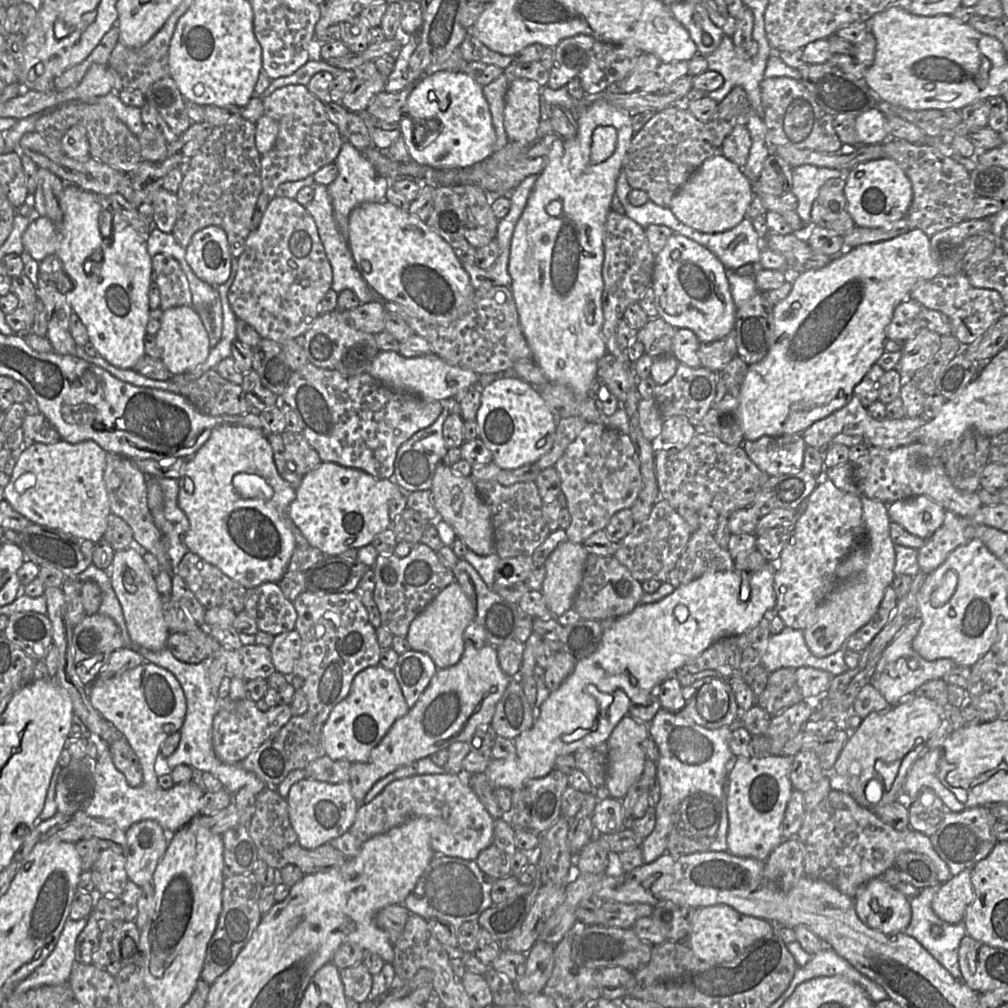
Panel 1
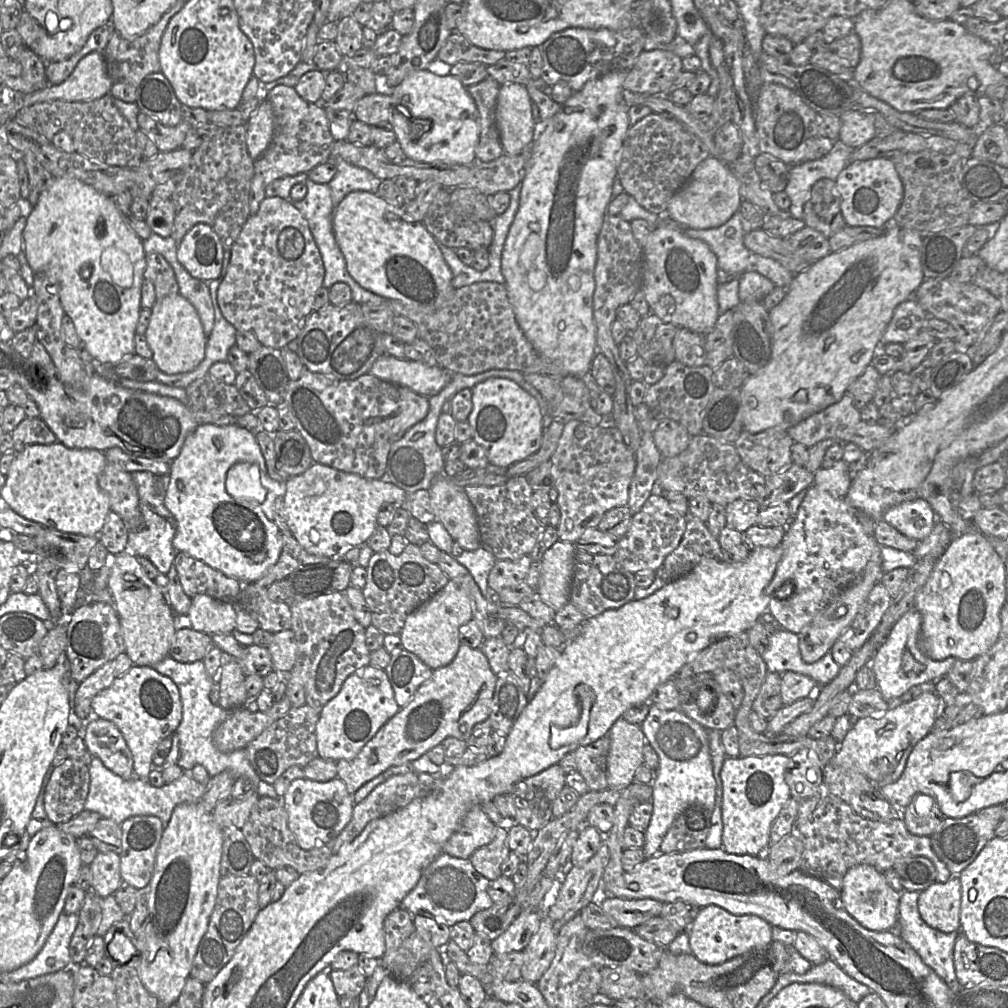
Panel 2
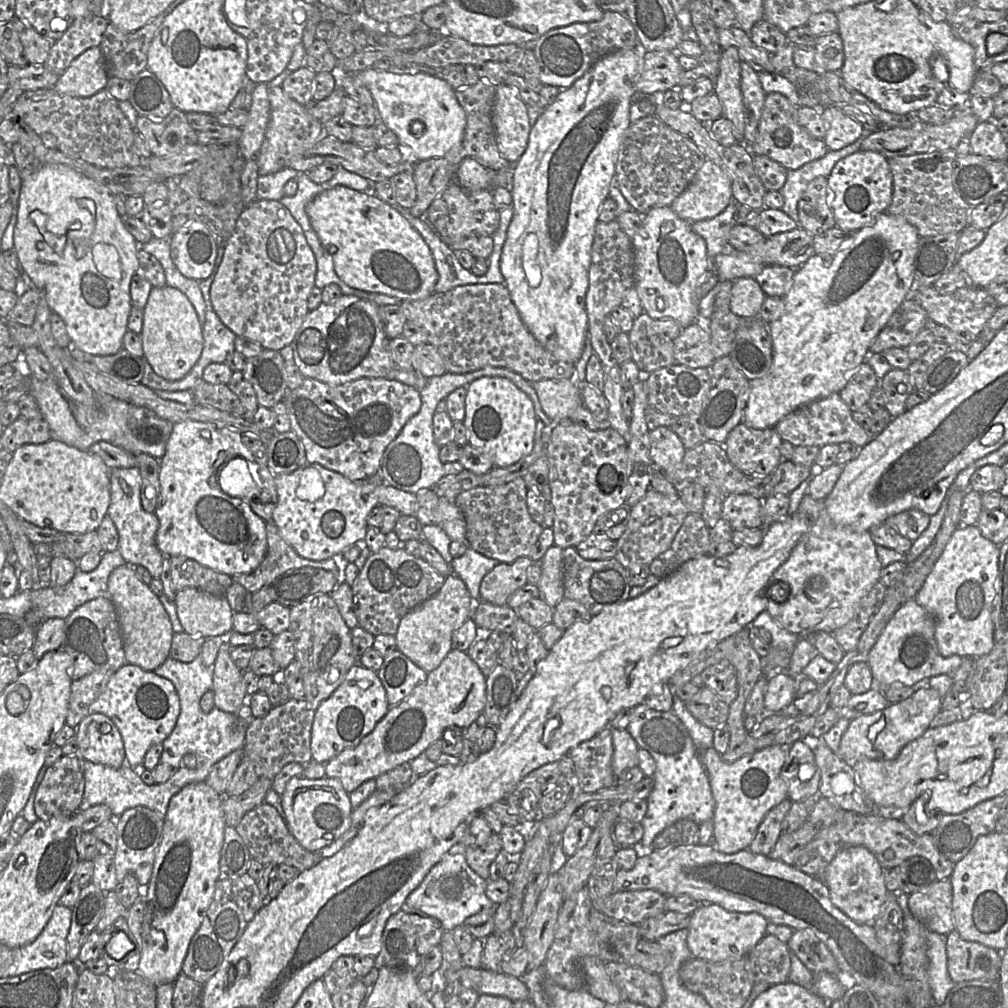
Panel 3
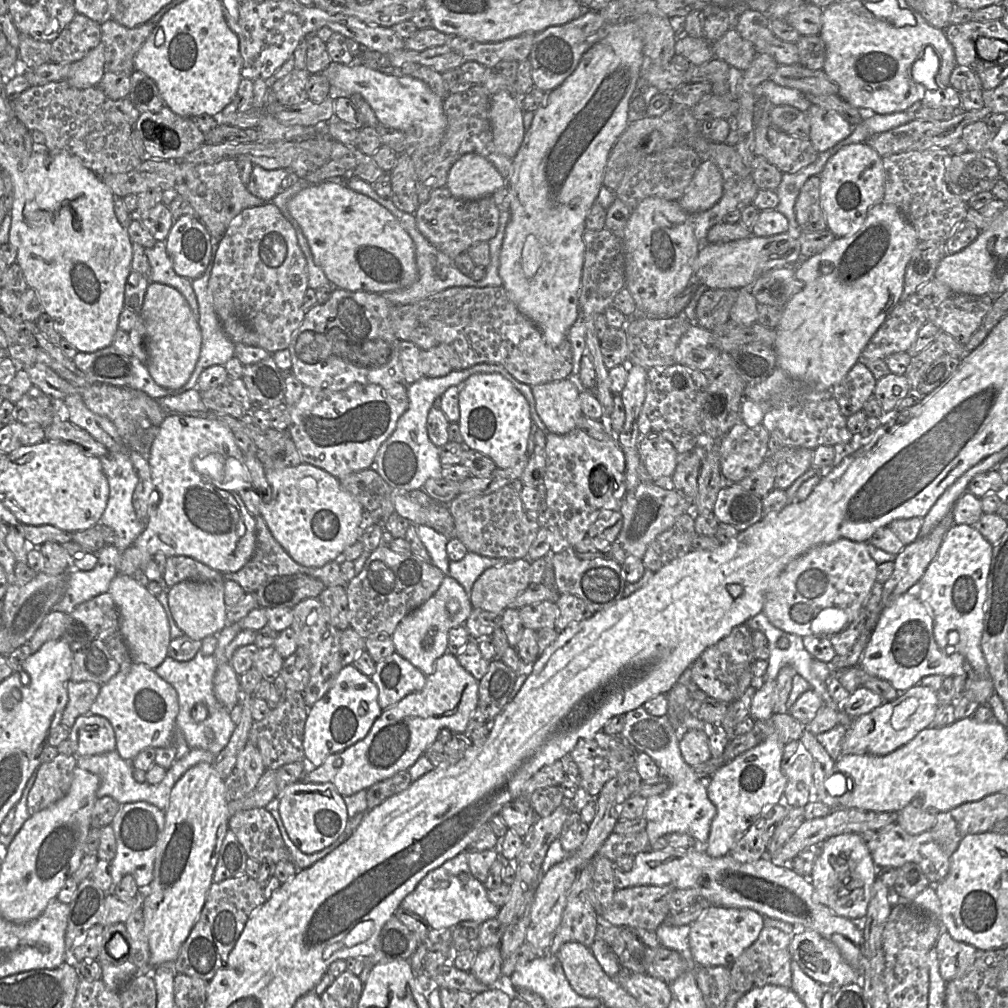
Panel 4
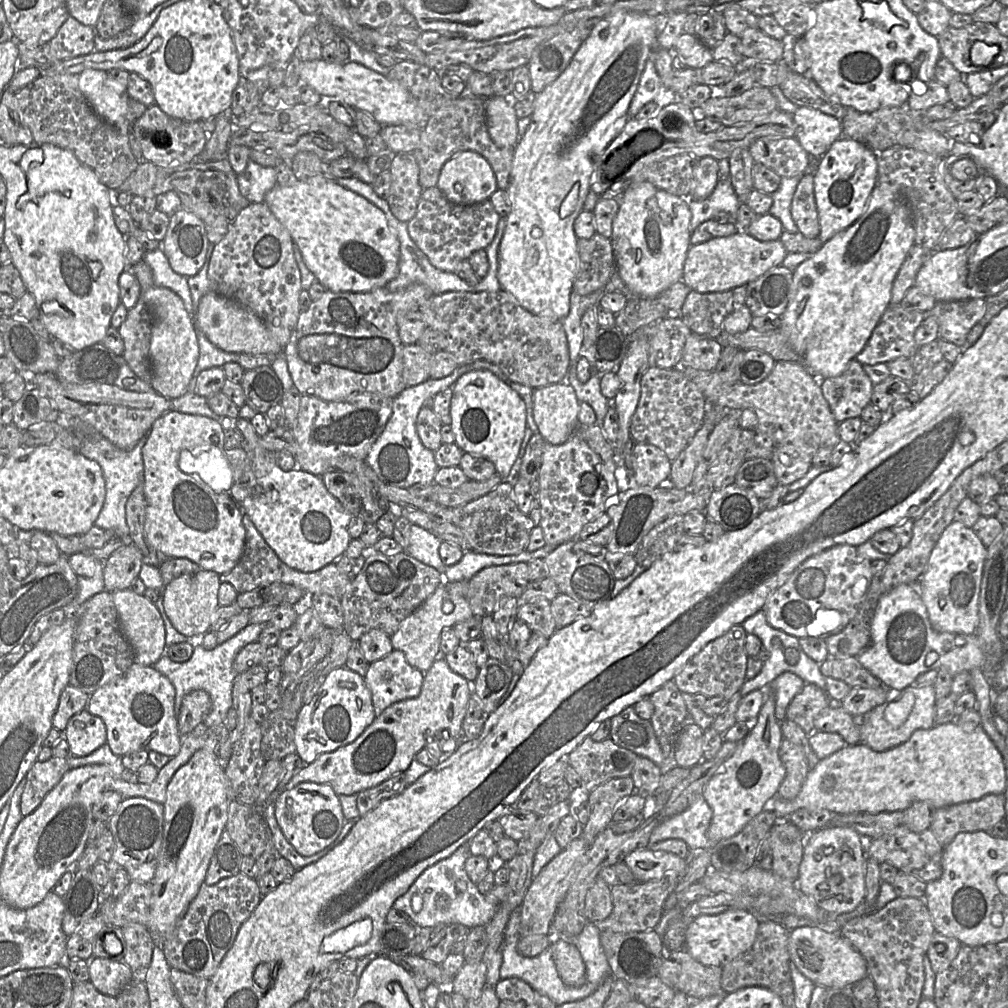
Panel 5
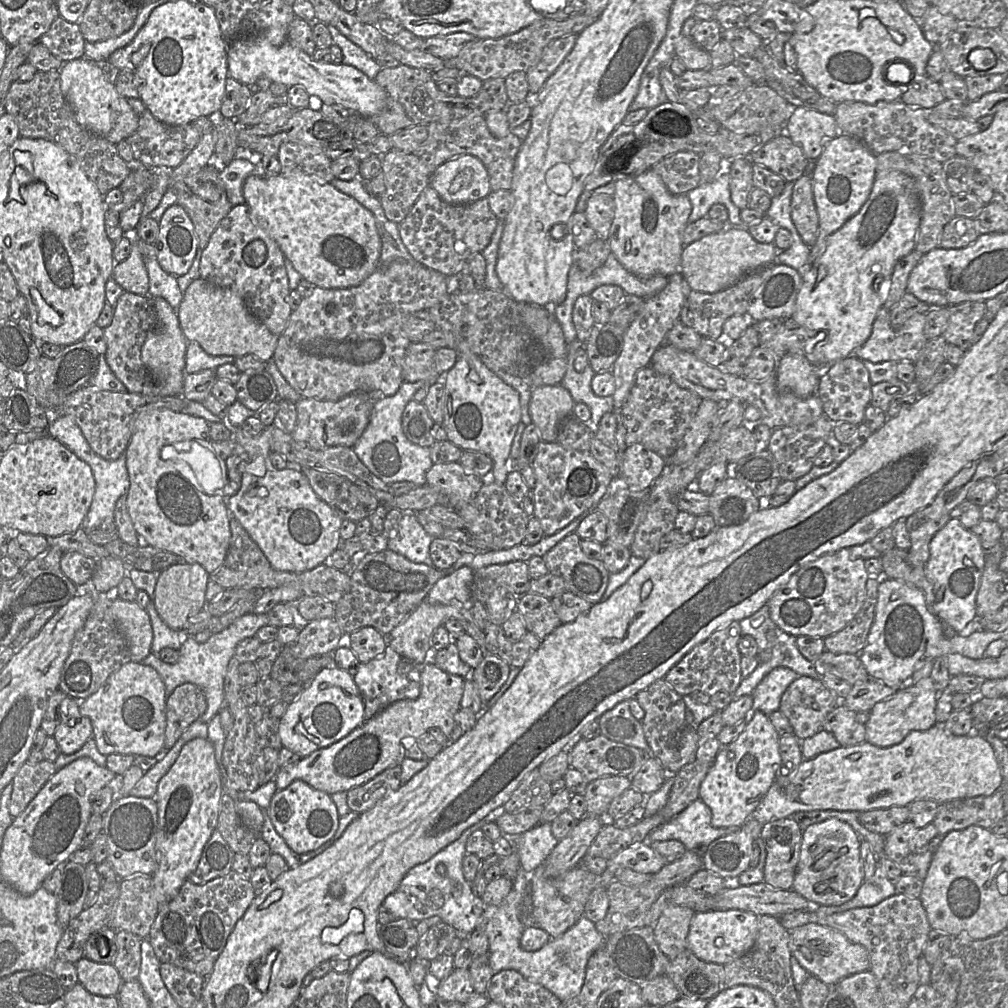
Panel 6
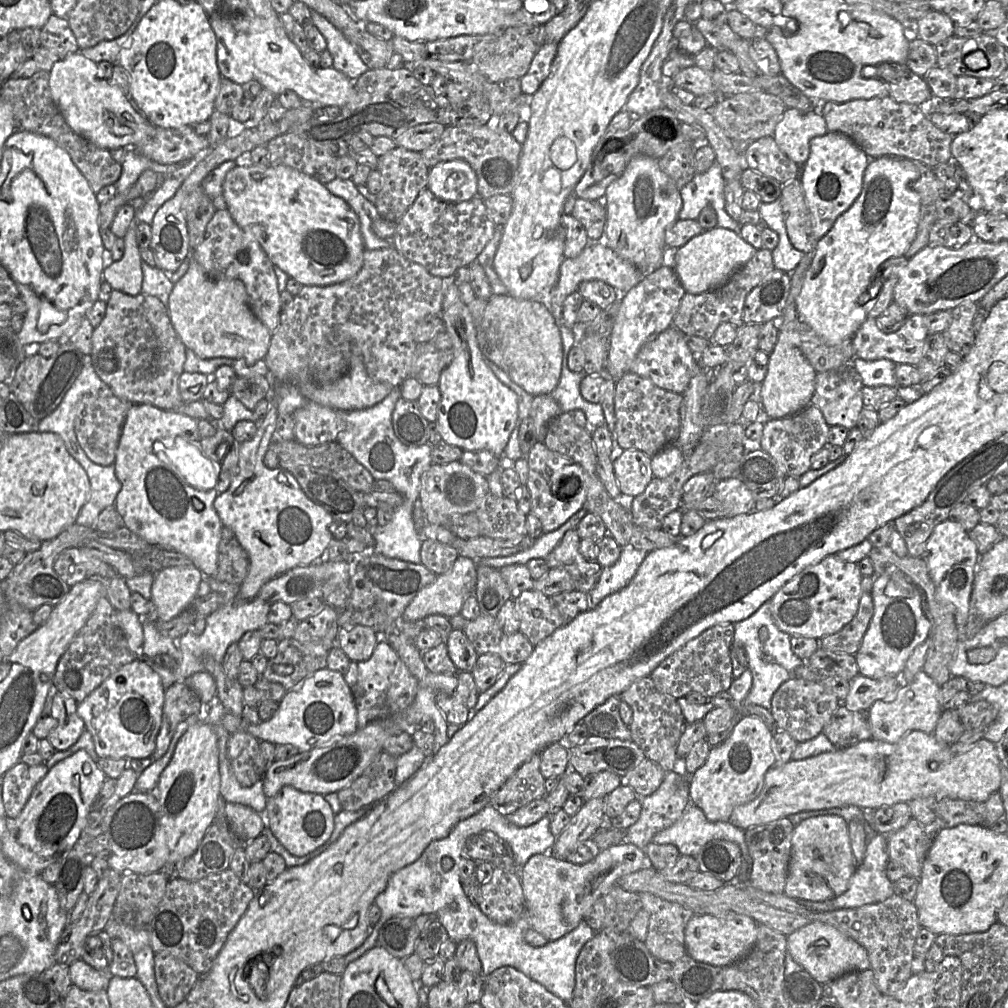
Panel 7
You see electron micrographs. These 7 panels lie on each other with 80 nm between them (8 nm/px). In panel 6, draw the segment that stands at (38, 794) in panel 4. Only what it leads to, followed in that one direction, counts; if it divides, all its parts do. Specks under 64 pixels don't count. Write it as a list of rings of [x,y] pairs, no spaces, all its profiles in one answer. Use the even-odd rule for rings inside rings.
[[[45,759],[37,764],[25,763],[21,766],[11,782],[9,811],[14,819],[27,808],[57,771],[54,762]]]

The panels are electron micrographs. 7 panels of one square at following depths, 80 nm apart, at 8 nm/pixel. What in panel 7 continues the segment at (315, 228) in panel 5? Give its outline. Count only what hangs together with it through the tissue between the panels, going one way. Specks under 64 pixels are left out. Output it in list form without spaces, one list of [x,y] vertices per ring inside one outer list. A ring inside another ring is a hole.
[[[254,164],[251,166],[236,166],[227,173],[224,179],[223,197],[226,202],[226,209],[228,209],[234,221],[260,244],[274,267],[278,267],[302,285],[327,286],[337,284],[353,278],[360,271],[363,265],[363,253],[366,248],[358,216],[342,198],[333,195],[324,184],[309,175],[286,165],[262,166]]]

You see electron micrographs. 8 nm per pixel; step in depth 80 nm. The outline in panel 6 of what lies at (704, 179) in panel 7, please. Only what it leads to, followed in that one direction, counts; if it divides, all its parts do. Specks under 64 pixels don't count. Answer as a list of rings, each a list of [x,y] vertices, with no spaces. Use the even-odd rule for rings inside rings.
[[[717,174],[713,181],[700,183],[686,196],[692,207],[688,223],[706,217],[712,205],[721,204],[728,212],[728,226],[747,230],[747,225],[740,219],[740,209],[731,200],[729,174]]]

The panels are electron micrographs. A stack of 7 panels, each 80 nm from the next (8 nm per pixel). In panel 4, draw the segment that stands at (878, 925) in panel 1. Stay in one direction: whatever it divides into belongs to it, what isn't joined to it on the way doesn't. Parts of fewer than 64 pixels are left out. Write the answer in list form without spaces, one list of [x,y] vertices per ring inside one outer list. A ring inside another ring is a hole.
[[[847,833],[832,836],[820,845],[809,879],[817,895],[817,902],[828,906],[837,915],[852,920],[862,929],[871,889],[878,876],[878,867],[861,835]]]

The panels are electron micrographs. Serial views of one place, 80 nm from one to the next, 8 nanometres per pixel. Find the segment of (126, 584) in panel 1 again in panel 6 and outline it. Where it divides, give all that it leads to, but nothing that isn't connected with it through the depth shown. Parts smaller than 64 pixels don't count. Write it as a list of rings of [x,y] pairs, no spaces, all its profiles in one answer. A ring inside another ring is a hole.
[[[115,597],[112,614],[126,639],[133,662],[142,662],[151,654],[153,630],[149,614],[136,601]]]

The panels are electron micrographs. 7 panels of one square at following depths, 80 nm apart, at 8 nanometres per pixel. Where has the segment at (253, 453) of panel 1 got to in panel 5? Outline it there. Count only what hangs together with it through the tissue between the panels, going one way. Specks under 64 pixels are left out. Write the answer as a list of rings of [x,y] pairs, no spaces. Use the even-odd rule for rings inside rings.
[[[175,410],[166,412],[152,424],[151,429],[147,434],[146,442],[142,448],[144,466],[143,485],[147,503],[144,531],[149,544],[153,547],[155,552],[159,553],[159,555],[166,558],[186,558],[198,564],[201,569],[210,570],[219,575],[230,572],[238,563],[244,550],[246,535],[242,522],[244,515],[243,511],[240,505],[237,504],[229,494],[229,491],[234,484],[234,474],[231,471],[230,463],[223,452],[224,448],[224,424],[220,418],[214,419],[205,416],[185,414]],[[126,543],[116,549],[104,564],[104,587],[108,592],[127,589],[145,563],[141,550],[133,543]]]

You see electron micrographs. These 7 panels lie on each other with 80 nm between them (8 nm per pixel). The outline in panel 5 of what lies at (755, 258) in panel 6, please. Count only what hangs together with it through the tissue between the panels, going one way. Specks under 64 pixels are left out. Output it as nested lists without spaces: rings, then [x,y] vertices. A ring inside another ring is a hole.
[[[738,230],[727,237],[713,238],[691,245],[687,251],[682,280],[691,290],[701,293],[727,291],[747,285],[771,268],[782,265],[787,254],[788,251],[780,239],[759,241],[747,230]]]

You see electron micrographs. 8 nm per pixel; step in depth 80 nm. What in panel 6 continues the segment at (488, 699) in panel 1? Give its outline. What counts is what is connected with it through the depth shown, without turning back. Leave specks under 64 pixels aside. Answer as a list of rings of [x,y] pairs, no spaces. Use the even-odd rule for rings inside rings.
[[[424,663],[418,698],[396,701],[341,740],[301,757],[296,762],[280,766],[274,777],[277,789],[282,790],[293,781],[302,780],[328,794],[347,792],[368,782],[383,770],[400,765],[405,758],[401,745],[404,737],[416,739],[429,728],[438,727],[449,739],[456,725],[454,715],[461,708],[463,689],[464,678],[448,674],[433,663]]]

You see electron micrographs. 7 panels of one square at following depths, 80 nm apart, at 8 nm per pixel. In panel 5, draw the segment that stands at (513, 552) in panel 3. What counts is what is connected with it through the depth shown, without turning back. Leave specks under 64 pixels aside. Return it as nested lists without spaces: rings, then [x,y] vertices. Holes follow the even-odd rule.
[[[502,482],[490,493],[467,503],[454,507],[453,523],[463,532],[470,551],[489,555],[515,555],[526,550],[534,522],[521,512],[514,500],[511,482]]]

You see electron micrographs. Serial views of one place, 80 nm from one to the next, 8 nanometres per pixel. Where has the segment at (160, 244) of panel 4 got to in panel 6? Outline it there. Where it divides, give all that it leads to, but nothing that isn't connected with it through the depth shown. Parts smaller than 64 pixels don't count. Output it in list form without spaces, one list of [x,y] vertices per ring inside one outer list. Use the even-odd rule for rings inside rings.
[[[145,258],[149,278],[148,295],[165,299],[175,310],[183,298],[177,277],[164,271],[157,258]]]

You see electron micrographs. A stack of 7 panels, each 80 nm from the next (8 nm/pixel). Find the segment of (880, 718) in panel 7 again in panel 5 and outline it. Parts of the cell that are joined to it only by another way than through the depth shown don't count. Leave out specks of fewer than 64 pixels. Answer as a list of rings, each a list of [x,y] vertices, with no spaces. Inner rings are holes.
[[[932,685],[909,686],[900,692],[893,692],[885,703],[877,706],[865,716],[860,726],[860,743],[875,752],[884,752],[909,740],[919,729],[930,729],[934,725],[936,694]]]

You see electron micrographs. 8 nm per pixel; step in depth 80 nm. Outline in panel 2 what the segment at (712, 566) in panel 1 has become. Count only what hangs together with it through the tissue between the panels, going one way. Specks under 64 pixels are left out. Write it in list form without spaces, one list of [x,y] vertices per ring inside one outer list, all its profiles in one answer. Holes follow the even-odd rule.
[[[690,516],[678,547],[665,558],[655,575],[671,582],[685,576],[705,560],[725,561],[723,549],[706,524]]]

